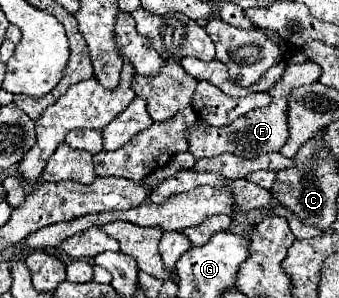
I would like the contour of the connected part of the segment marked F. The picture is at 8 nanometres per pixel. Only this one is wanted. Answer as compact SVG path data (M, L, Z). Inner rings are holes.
M307 60L303 64L287 64L283 76L267 90L267 94L271 96L269 106L251 110L227 126L211 126L211 124L197 120L197 124L191 130L185 130L189 152L195 158L213 158L223 152L231 152L231 154L243 156L243 158L253 158L253 156L261 156L267 152L279 152L281 146L285 144L285 138L289 136L289 130L285 124L287 96L291 94L293 88L297 88L301 84L315 84L319 80L319 76L321 76L321 66L311 60Z

